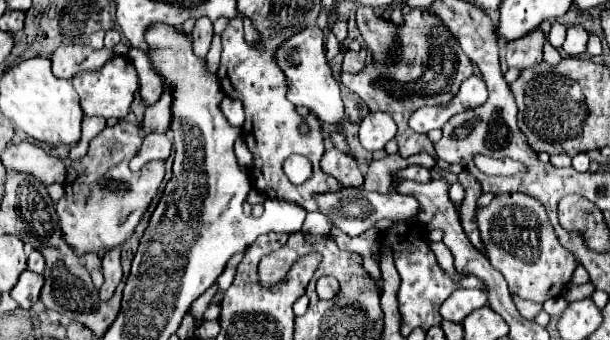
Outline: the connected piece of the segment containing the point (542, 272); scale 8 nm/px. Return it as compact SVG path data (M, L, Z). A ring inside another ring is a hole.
M523 193L497 195L489 207L477 209L477 225L485 247L483 253L507 279L511 295L537 303L545 303L547 299L561 295L577 267L577 261L573 253L559 243L545 207L539 201Z

